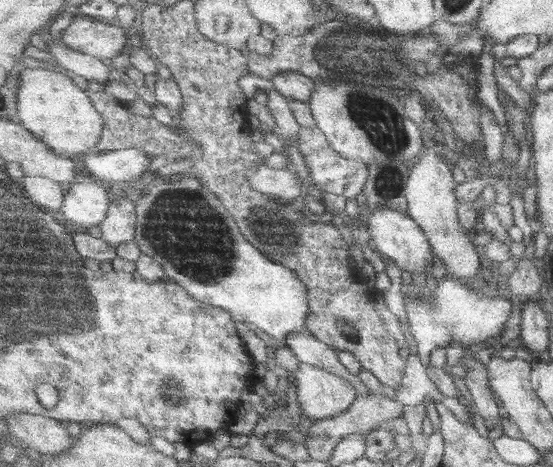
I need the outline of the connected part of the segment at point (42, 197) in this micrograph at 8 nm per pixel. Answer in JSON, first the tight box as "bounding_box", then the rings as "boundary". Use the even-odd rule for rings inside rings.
{"bounding_box":[21,174,66,212],"boundary":[[[38,174],[25,175],[21,182],[24,184],[25,192],[33,198],[33,202],[43,206],[47,212],[60,212],[66,195],[61,183]]]}

